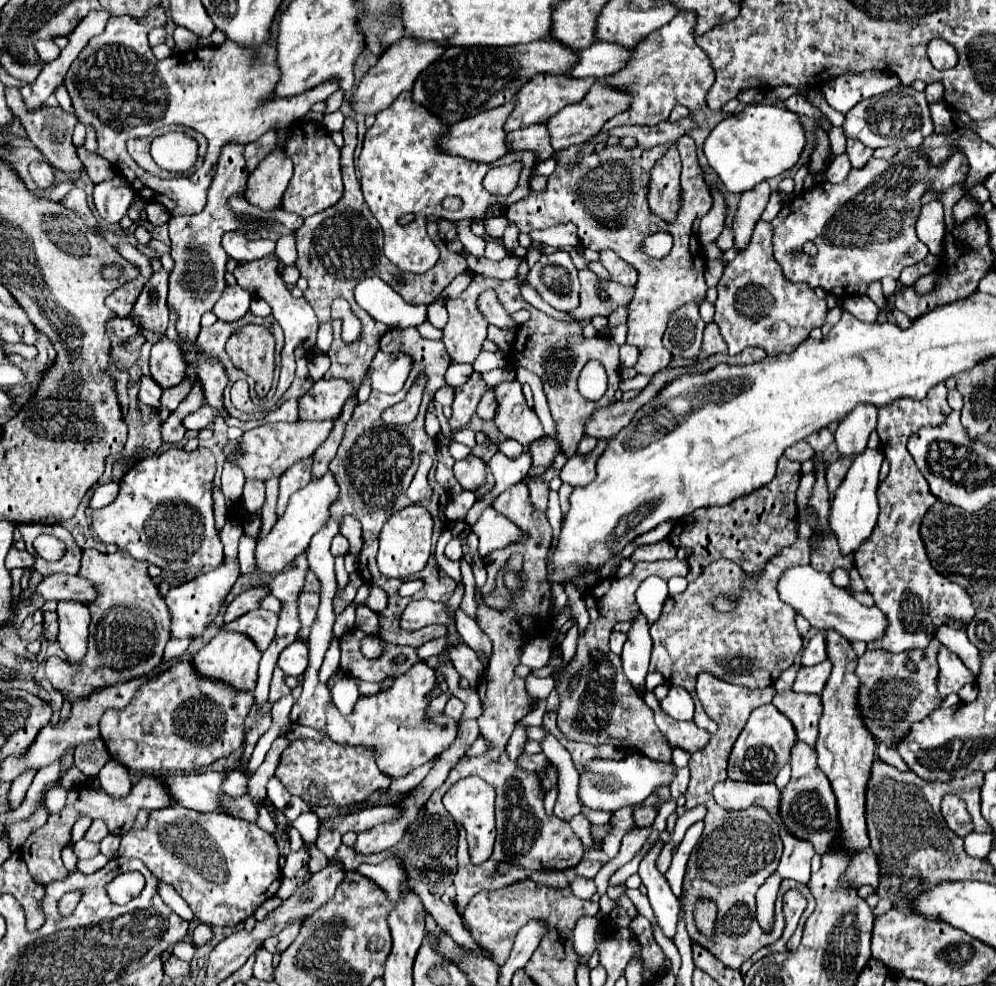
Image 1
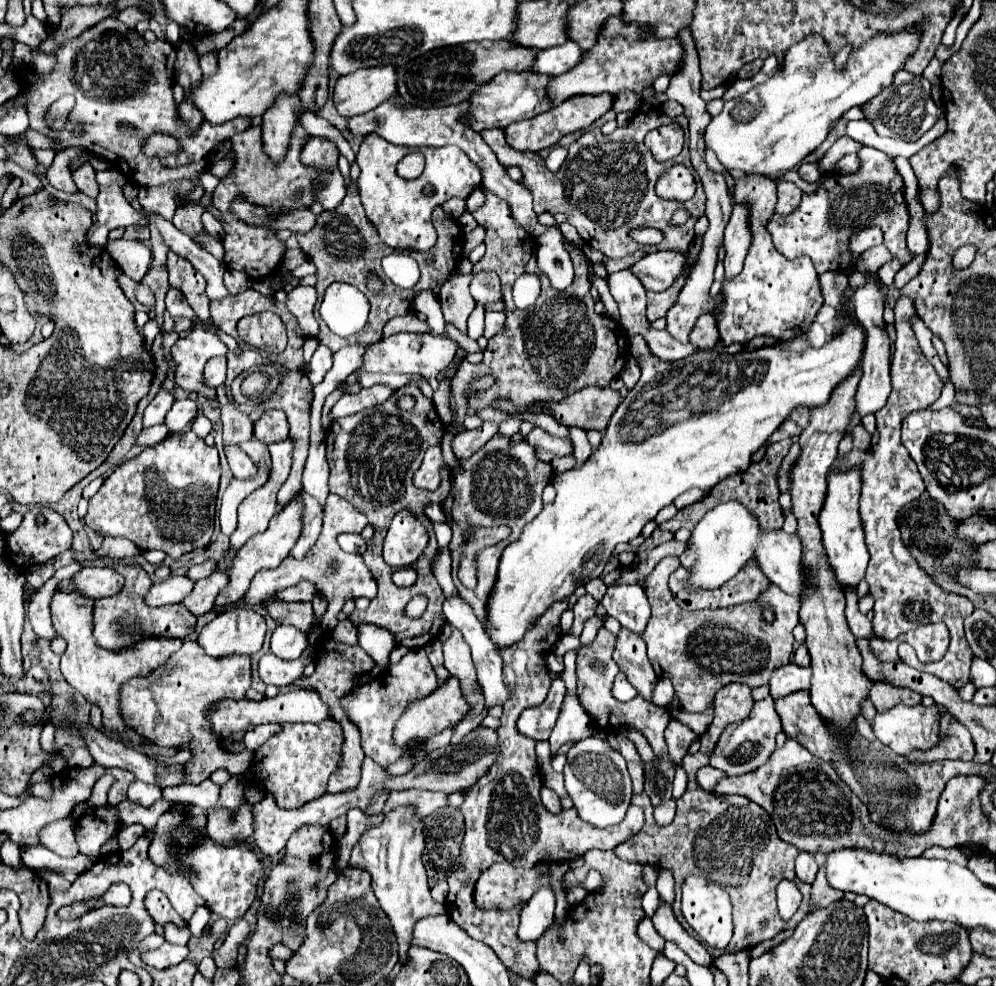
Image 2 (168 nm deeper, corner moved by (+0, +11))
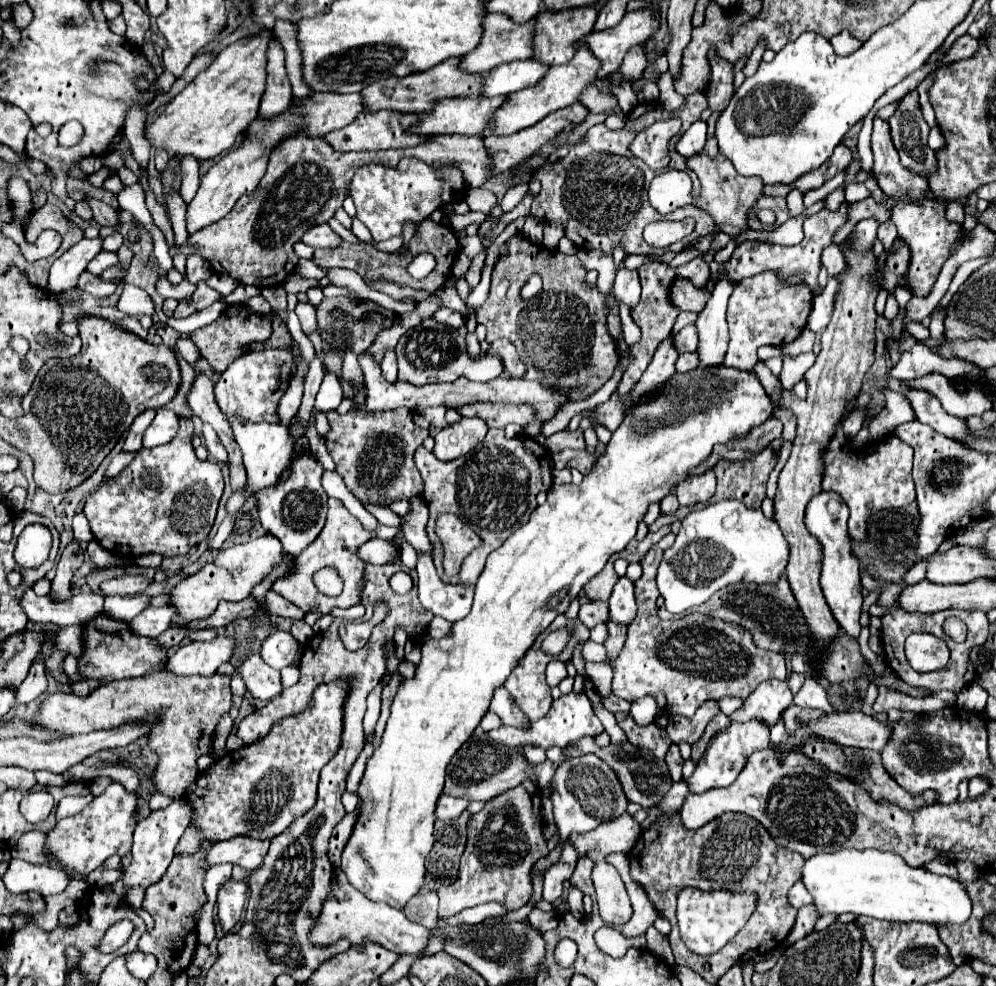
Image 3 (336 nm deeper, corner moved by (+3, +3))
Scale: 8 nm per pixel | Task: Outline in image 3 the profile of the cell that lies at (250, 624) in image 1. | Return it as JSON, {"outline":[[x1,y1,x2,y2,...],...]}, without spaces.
{"outline":[[216,636,206,642,186,642,166,660,166,670,182,676,212,676,216,670,232,660,236,640,232,636]]}

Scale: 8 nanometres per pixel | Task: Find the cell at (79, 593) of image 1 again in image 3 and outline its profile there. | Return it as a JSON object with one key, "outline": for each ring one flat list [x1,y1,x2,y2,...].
{"outline":[[118,576,100,584,104,596,134,596,148,586,146,576]]}

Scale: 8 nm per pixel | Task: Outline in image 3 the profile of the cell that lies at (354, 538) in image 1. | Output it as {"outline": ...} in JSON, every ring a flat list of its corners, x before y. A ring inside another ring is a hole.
{"outline":[[328,498,328,518,326,518,326,526,322,528,320,536,294,560,292,570,288,570,282,578,278,578,272,584,272,590,280,596,284,596,286,600,294,602,298,608,302,608,304,612,322,612,322,614,330,614,332,608,350,608,354,604,358,604,362,600,362,572,364,572,364,562,358,560,354,556,354,552,358,550,358,544,364,544,368,538,372,538,372,534,368,534,360,520,356,516,352,516,346,506,336,500,336,498],[324,566,334,566,340,576,344,578,344,590,340,596,332,598,332,596,324,596,322,592,318,592,318,588,312,582,312,574]]}

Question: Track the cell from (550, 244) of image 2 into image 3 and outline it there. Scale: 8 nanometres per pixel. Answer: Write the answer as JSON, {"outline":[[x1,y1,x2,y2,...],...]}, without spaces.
{"outline":[[544,224,544,246,558,250,558,240,564,236,560,224]]}

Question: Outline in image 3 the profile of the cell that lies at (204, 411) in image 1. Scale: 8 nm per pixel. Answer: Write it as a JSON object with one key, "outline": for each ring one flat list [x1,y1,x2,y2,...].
{"outline":[[158,408,154,422,146,430,144,448,154,448,170,442,174,434,178,434,178,428,180,428,180,416,168,408]]}

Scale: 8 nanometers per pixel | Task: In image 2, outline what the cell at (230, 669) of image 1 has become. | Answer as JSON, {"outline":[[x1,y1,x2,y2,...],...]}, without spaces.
{"outline":[[183,640,183,646,173,652,173,656,169,656,169,660,149,672,149,676,137,676,127,680,121,686,119,692,119,712,121,718,125,720,125,724,129,728,133,728,139,736,143,736,147,742,155,744,155,746,163,746,163,748,189,748,191,750,191,760,185,762,185,776,181,776,181,772,161,772,161,784,159,788,165,786,177,786,177,784,199,784,205,778,209,778,209,774,217,768,225,768,231,776,239,776,245,774,249,764,251,764,251,756,253,752,247,752,247,756,227,756,223,744,219,742,219,738,209,732,209,720,205,718,219,700,223,698,233,698,233,700,241,700,247,692,247,688,251,688,251,658,249,656,227,656,227,658,209,658,203,648,195,642,195,640]]}

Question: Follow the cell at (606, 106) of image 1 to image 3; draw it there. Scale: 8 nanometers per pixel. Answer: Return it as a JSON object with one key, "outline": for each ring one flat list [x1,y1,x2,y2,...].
{"outline":[[578,102,578,104,572,104,572,106,562,108,562,110,558,110,558,112,552,112,550,116,546,116,544,120,540,120,538,124,534,124,534,126,530,126,530,128,526,128,526,130,518,130,518,132,508,134,508,136,488,136,488,138,484,140,484,144,486,144,486,150,492,154,492,162,494,162,494,166,496,166,494,174,500,174,500,172,504,172,504,170,508,170,508,168,520,164,522,160,530,158,530,156,536,154,544,144,548,144,550,138,556,138,560,132,570,130,570,128,582,124,582,122,586,120,586,116,588,116,586,106]]}

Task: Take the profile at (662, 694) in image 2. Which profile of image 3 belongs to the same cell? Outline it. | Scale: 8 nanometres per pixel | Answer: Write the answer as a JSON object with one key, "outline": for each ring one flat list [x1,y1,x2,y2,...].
{"outline":[[644,696,644,698,636,700,636,702,632,702,630,714,636,720,636,724,646,726,646,724,652,724,656,720,656,716,660,714,660,708,658,708,654,696]]}

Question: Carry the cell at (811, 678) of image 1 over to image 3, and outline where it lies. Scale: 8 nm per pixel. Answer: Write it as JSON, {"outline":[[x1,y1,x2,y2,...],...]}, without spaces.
{"outline":[[766,680,744,700,744,706,734,712,732,722,746,722,760,718,766,724,774,726,780,714,794,702,794,694,786,680]]}

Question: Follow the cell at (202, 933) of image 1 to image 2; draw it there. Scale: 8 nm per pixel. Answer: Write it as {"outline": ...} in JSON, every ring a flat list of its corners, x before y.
{"outline":[[151,890,147,896,145,896,145,908,147,912,153,916,155,922,159,924,167,924,167,922,175,922,175,924,185,924,183,920,175,918,173,920,173,906,169,904,169,898,159,892,159,890]]}

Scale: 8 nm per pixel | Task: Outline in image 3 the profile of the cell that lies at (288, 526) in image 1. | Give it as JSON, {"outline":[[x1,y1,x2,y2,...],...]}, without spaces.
{"outline":[[264,534,258,538,252,538,250,542,230,546,226,550,220,550,214,562,206,564,200,572,184,578,170,594,172,604,178,608,178,614,186,620,198,620,208,618,218,608,220,600,238,602,252,594,252,590,282,562,282,544,276,536]]}

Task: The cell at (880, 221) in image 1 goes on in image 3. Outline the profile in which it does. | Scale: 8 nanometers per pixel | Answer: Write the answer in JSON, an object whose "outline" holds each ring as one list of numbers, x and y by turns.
{"outline":[[842,202,840,208,834,212,828,208,822,208,820,212,806,216,804,218,804,240,796,246,780,246,780,244,768,244,768,242,758,242,758,240,742,242,734,250,730,262,720,266,718,276,728,270,730,280,736,282,736,280,742,280,746,276,754,276,754,274,764,272,764,270,778,270,786,282,792,284,806,282,812,288,812,292,816,292,816,288,818,288,816,278,818,278,818,272,822,268,822,262,820,262,822,250,832,244,832,236,838,232,838,228,842,228,848,222,848,208,850,208,850,204]]}

